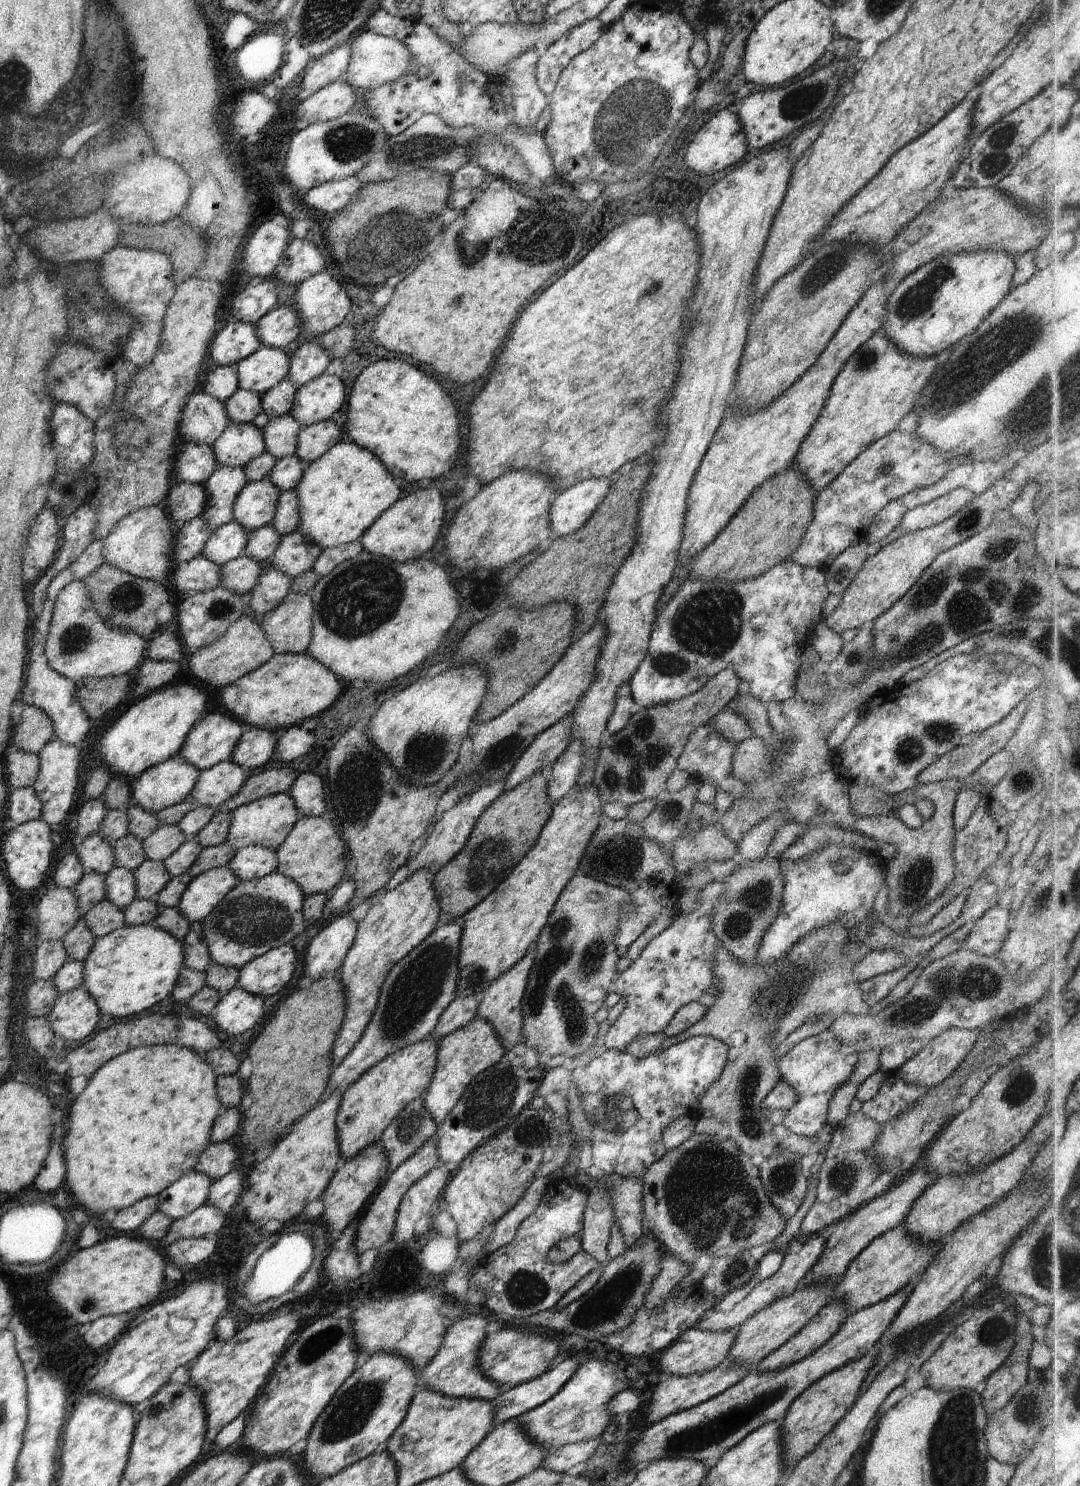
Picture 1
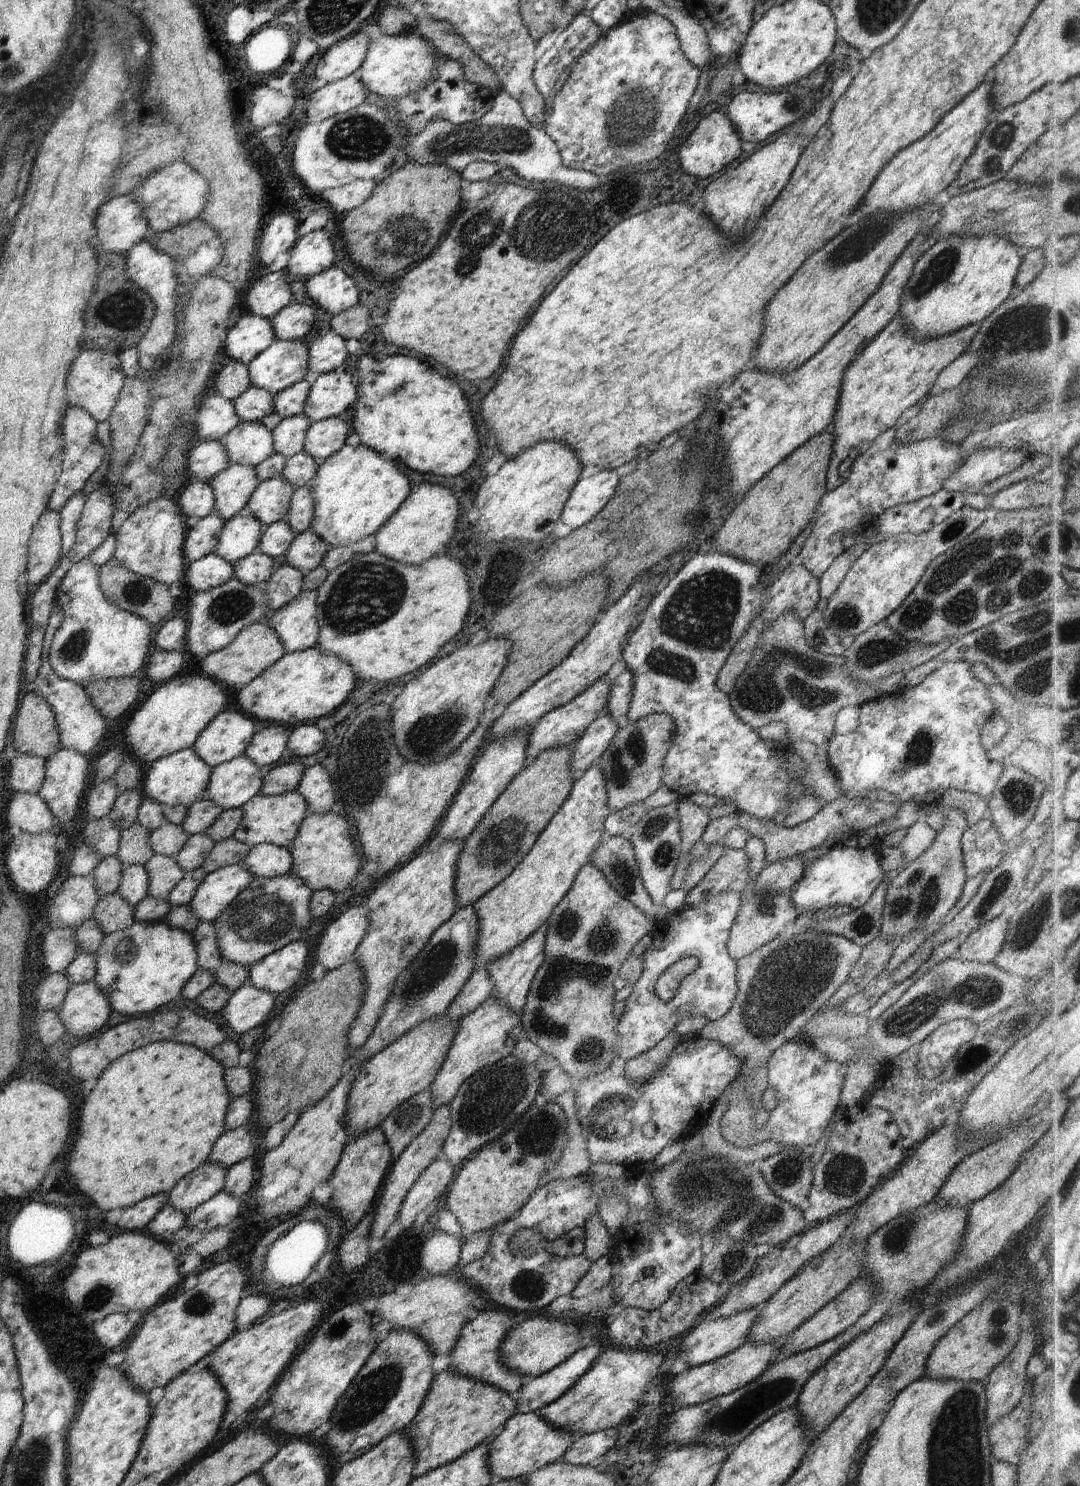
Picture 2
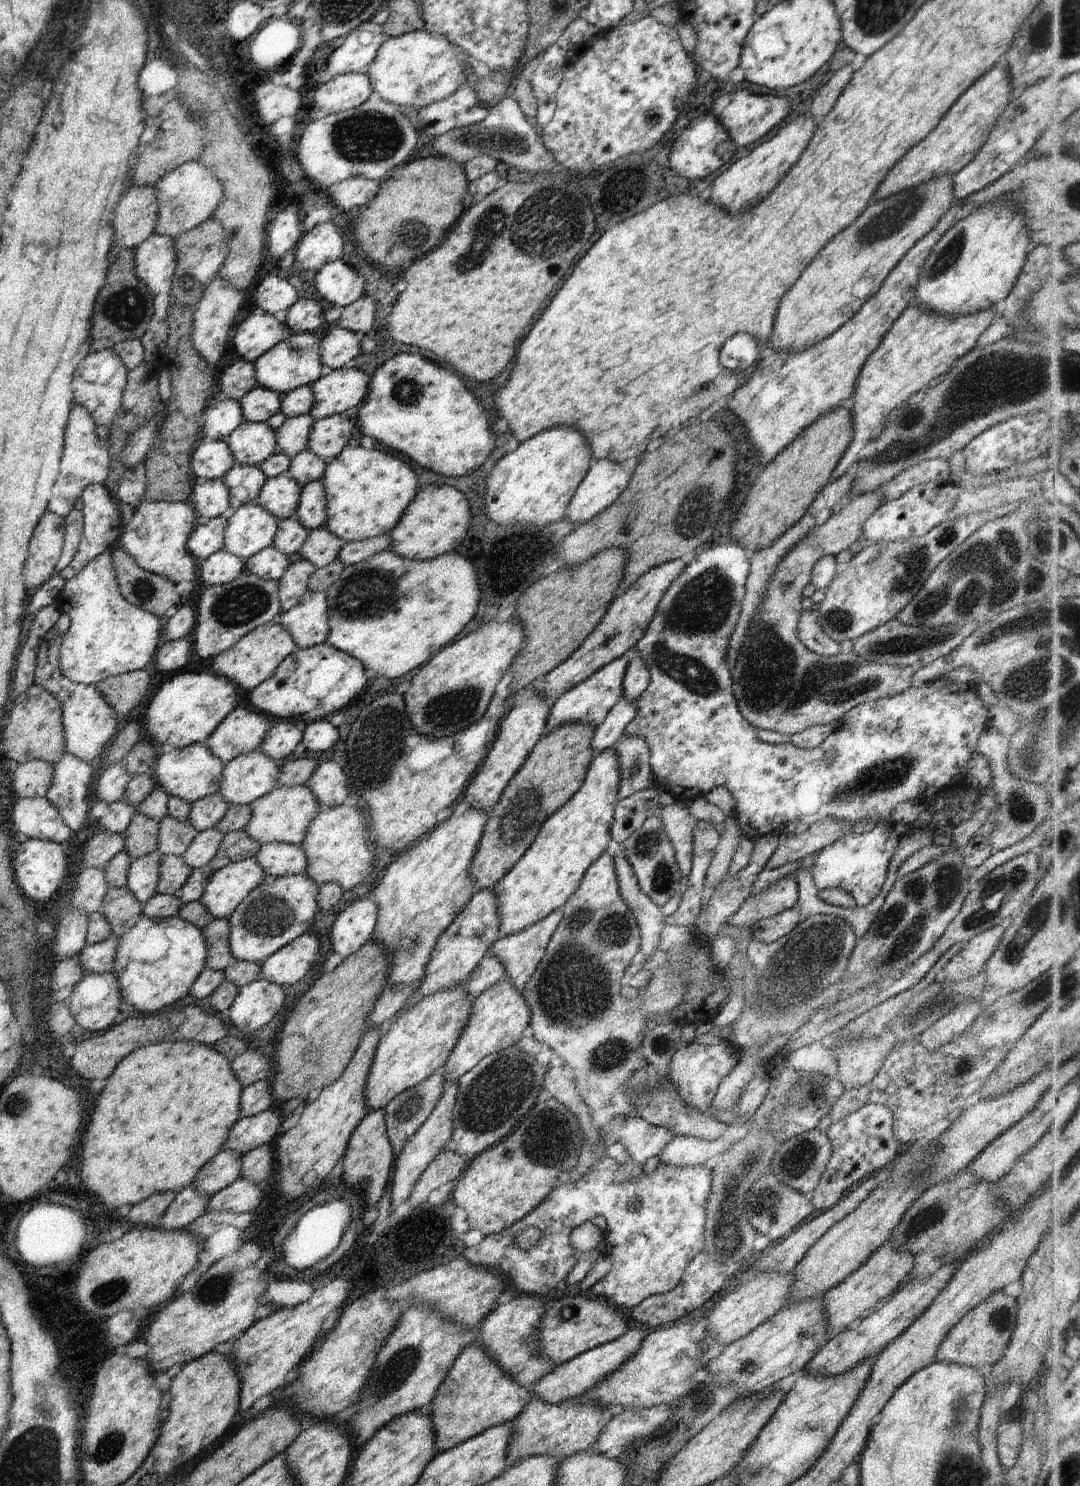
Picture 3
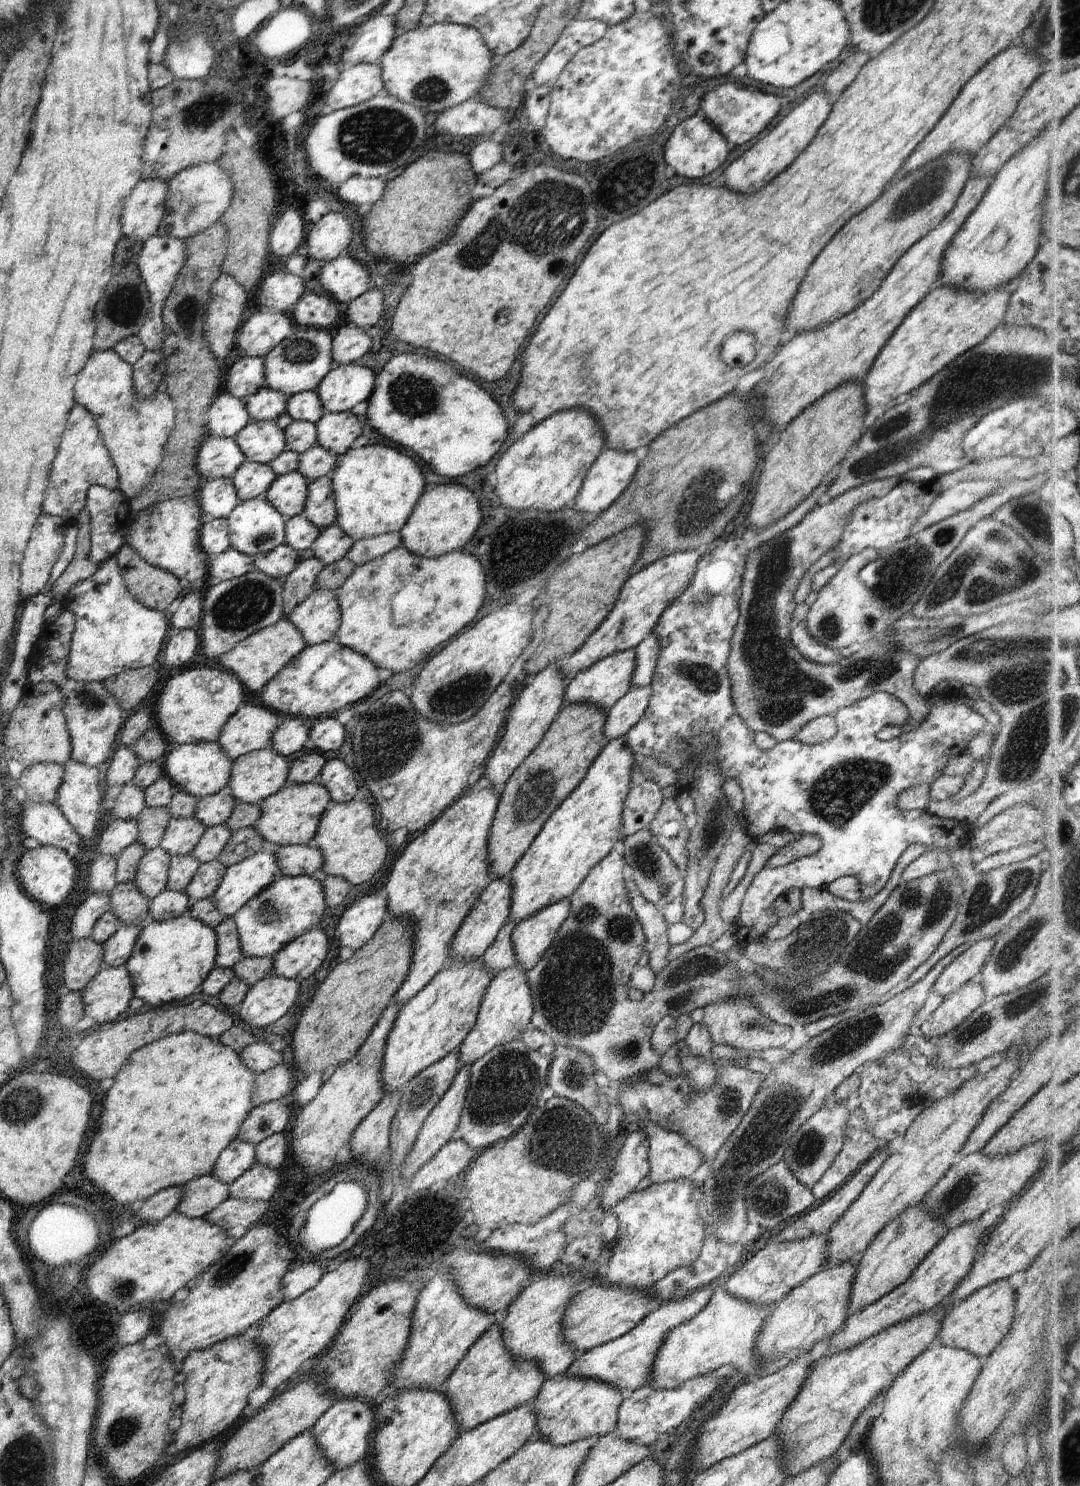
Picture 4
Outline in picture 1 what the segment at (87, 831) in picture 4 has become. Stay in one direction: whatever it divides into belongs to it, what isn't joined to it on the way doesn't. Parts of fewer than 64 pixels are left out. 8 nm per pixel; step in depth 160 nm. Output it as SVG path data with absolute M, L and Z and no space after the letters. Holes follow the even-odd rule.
M54 737L40 749L37 755L40 761L39 773L32 788L35 788L37 797L42 802L41 819L49 825L60 824L66 818L66 814L72 810L72 804L76 800L74 796L80 782L78 780L78 766L80 766L78 750Z

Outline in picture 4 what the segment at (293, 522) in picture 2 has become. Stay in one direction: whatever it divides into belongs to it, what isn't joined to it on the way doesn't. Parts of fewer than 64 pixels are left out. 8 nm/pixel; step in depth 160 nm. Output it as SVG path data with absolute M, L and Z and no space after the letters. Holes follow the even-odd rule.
M330 476L311 481L308 483L308 494L301 516L320 530L335 525L337 511L334 498Z

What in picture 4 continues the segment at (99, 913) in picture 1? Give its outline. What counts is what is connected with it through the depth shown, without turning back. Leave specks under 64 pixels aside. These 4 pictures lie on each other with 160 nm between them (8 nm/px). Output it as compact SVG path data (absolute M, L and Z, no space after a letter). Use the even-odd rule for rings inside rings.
M136 882L117 883L110 893L111 912L123 925L144 925L149 920L151 900L140 890Z

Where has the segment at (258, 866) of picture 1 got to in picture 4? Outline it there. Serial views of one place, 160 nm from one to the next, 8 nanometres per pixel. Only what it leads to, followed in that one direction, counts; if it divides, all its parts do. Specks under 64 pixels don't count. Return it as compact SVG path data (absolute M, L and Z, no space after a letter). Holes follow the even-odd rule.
M286 845L280 847L275 853L278 868L283 877L318 875L320 876L324 856L320 848L307 845Z

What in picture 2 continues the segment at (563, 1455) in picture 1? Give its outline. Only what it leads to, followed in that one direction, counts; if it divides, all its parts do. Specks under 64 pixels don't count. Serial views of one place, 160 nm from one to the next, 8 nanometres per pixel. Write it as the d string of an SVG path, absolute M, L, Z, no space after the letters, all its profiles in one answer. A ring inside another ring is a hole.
M608 1428L593 1434L581 1434L575 1437L572 1446L564 1452L559 1461L572 1465L588 1465L615 1446L618 1434L616 1428Z

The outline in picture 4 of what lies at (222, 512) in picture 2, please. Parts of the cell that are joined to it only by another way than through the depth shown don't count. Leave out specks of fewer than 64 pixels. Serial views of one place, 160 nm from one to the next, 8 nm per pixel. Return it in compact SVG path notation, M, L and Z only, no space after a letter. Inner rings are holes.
M245 461L231 479L240 502L263 497L276 476L269 464Z

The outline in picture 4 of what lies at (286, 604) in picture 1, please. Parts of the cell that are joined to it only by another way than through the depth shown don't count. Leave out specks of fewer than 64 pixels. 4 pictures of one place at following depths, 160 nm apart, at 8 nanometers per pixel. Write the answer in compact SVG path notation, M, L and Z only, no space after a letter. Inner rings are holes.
M316 589L286 618L300 630L306 645L335 640L342 624L337 592Z

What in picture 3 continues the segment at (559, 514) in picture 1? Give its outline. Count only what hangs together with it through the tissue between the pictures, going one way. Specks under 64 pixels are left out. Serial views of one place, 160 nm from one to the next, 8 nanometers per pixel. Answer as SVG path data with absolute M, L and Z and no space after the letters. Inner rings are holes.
M594 458L590 463L586 476L568 503L566 517L569 522L580 524L594 518L626 490L631 479L621 463Z

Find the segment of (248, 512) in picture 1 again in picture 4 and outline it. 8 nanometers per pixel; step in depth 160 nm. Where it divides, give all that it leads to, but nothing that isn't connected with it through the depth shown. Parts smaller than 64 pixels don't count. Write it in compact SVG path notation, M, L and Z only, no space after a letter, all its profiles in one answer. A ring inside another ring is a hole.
M293 471L278 476L263 498L272 504L280 514L289 518L301 515L308 494L308 480Z

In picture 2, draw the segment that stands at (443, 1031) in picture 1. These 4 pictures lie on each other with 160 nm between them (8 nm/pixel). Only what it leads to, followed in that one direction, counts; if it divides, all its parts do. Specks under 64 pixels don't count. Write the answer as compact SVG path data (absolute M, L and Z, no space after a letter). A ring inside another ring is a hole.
M476 968L454 1001L450 1002L445 1012L446 1018L459 1022L491 997L492 988L494 986L485 968Z

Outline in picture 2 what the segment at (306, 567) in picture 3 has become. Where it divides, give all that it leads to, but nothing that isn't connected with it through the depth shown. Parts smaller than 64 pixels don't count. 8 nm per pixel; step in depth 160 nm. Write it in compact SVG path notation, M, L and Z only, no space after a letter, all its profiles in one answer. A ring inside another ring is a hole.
M288 564L273 570L267 580L266 600L268 608L278 610L294 600L303 590L304 572Z

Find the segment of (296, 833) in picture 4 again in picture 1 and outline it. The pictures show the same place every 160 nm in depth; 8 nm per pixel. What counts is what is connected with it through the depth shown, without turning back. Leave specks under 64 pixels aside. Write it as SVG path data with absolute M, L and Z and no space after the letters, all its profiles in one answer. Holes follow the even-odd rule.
M287 793L259 798L257 801L239 806L231 812L231 823L226 843L235 851L250 845L260 845L276 851L286 840L299 817L296 805Z

